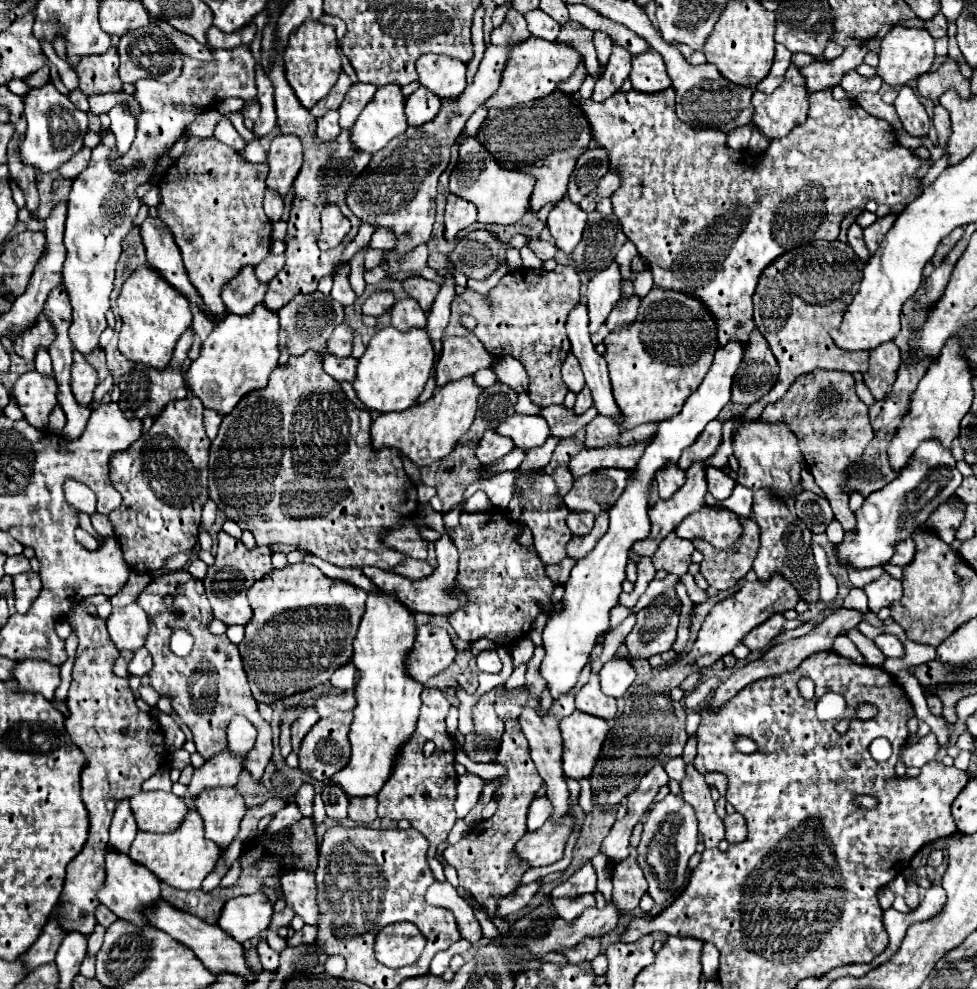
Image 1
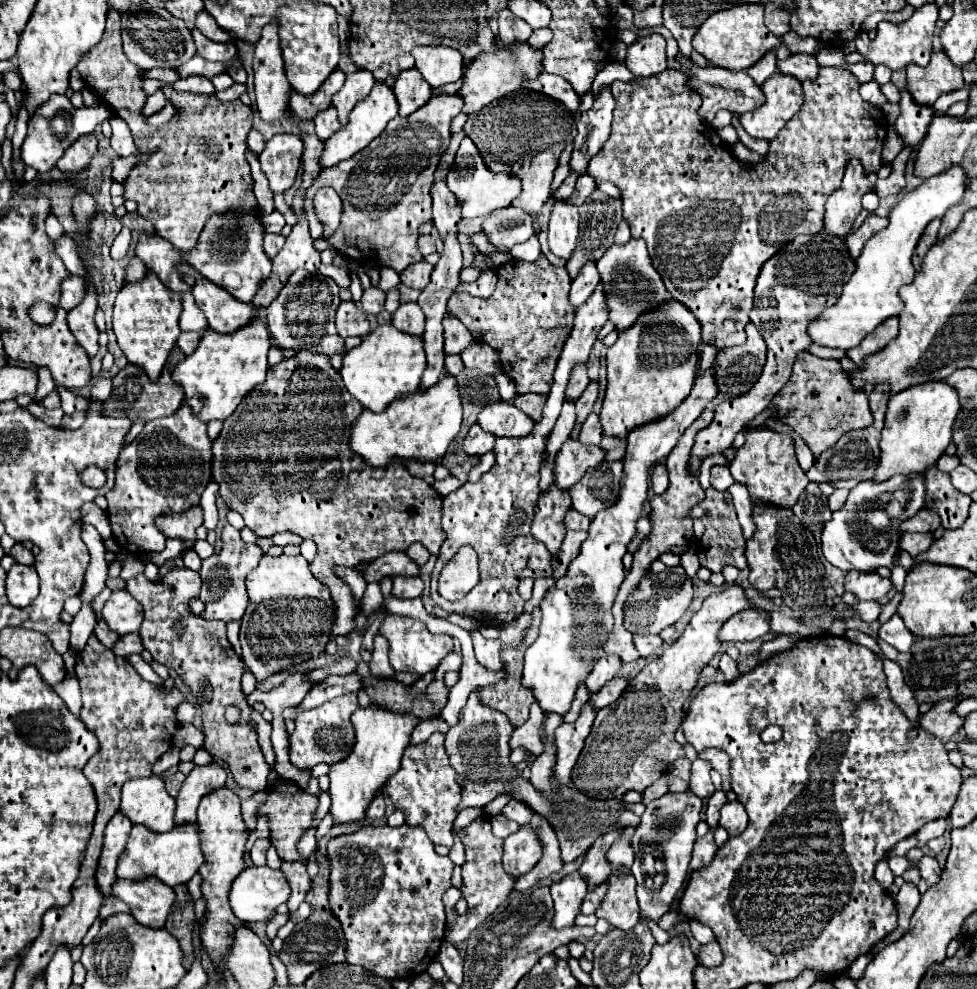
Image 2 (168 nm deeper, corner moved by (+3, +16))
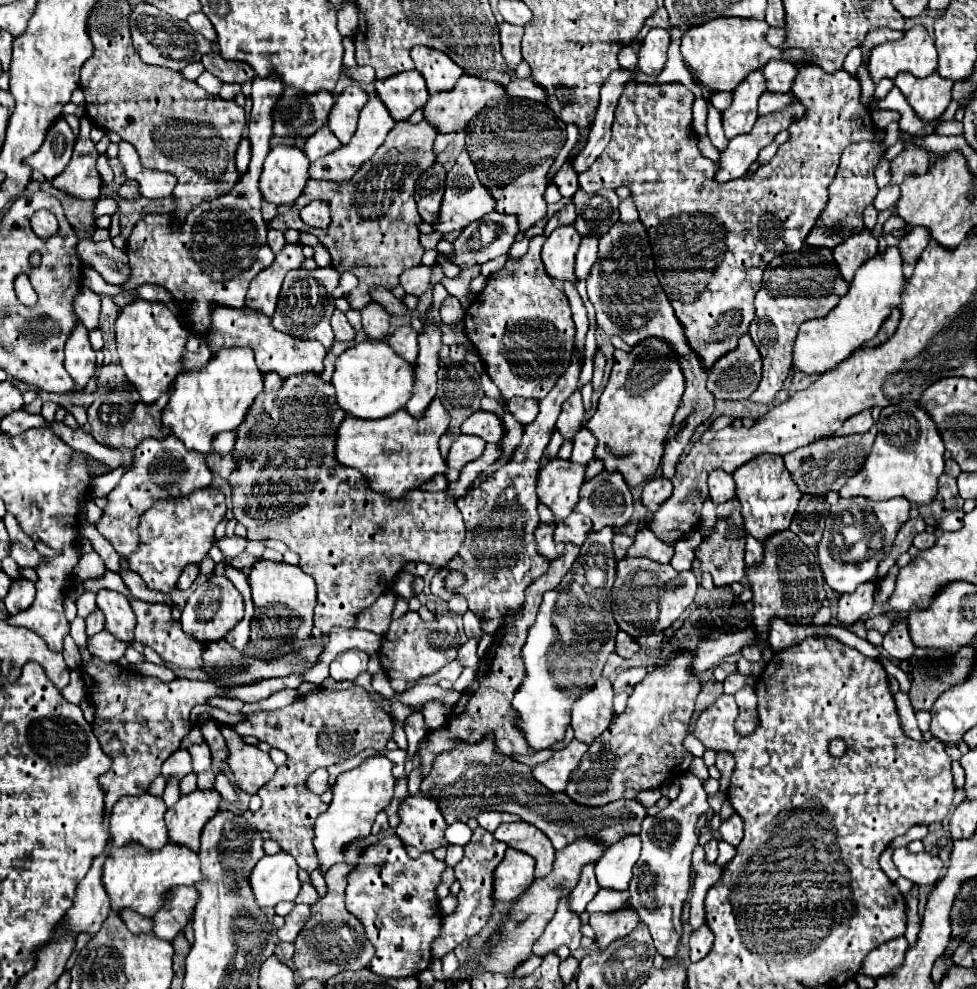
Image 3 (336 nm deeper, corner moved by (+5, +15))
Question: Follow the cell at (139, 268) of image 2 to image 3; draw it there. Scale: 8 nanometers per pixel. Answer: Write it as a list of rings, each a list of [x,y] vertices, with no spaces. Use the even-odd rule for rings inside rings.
[[[79,239],[77,253],[85,265],[91,265],[107,283],[111,285],[125,285],[131,273],[131,265],[127,261],[125,249],[117,249],[111,239],[93,241]]]

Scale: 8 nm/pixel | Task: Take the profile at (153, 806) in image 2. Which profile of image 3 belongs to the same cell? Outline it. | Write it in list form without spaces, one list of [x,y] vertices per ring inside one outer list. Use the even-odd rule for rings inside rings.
[[[143,793],[139,797],[121,797],[115,803],[111,817],[109,817],[109,825],[111,825],[109,831],[111,831],[113,843],[119,847],[119,845],[125,845],[127,841],[137,841],[147,849],[161,849],[167,843],[167,827],[163,821],[165,811],[167,807],[163,799],[151,793]]]

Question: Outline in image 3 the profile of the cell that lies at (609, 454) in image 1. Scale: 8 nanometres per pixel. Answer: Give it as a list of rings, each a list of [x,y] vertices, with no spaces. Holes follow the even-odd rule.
[[[559,457],[551,459],[547,465],[541,467],[539,481],[537,481],[537,495],[539,495],[541,503],[545,503],[553,511],[555,521],[565,519],[573,511],[573,507],[577,505],[579,489],[585,481],[585,469],[587,469],[587,465],[575,465],[569,459],[559,459]]]

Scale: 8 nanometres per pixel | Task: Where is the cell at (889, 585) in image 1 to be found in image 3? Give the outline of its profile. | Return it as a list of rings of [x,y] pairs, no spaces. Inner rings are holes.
[[[871,581],[859,585],[859,589],[855,589],[853,593],[843,593],[839,599],[837,621],[845,627],[861,621],[873,609],[873,595],[875,595],[875,583]]]

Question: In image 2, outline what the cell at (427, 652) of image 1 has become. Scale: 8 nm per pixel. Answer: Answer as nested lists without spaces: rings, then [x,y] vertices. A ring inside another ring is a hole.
[[[387,614],[379,632],[389,642],[389,658],[391,658],[391,666],[395,672],[417,672],[417,674],[433,672],[439,666],[439,662],[449,652],[453,652],[453,638],[451,636],[435,636],[425,626],[419,628],[417,620],[407,618],[407,616]]]

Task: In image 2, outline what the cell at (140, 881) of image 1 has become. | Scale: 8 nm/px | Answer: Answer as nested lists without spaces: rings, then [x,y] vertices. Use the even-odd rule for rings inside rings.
[[[117,880],[113,894],[131,906],[131,914],[139,924],[149,928],[163,928],[175,904],[175,890],[159,880]]]

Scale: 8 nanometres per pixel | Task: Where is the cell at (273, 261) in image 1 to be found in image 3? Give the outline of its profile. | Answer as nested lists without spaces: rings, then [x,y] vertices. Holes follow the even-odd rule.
[[[271,229],[269,235],[267,235],[267,245],[271,247],[273,253],[279,253],[279,251],[283,249],[283,245],[285,245],[285,237],[283,237],[283,233]]]

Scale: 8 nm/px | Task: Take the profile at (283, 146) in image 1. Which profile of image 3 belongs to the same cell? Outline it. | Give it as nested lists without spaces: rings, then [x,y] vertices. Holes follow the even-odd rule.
[[[287,145],[273,147],[265,157],[259,181],[263,197],[275,205],[295,203],[309,179],[307,169],[309,159],[301,149]]]

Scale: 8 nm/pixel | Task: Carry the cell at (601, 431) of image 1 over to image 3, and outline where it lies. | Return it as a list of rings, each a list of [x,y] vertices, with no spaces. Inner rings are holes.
[[[583,425],[583,429],[579,429],[579,433],[573,439],[571,461],[589,463],[593,457],[595,457],[595,435],[587,429],[587,425]]]

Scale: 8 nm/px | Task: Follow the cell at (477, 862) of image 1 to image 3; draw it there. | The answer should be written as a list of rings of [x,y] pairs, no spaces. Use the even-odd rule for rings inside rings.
[[[477,827],[473,831],[473,839],[465,845],[465,855],[463,859],[455,865],[455,877],[461,883],[461,891],[457,895],[457,909],[455,913],[451,913],[449,917],[443,917],[443,929],[441,935],[433,941],[433,957],[443,957],[449,951],[453,951],[457,945],[461,945],[463,941],[471,939],[473,935],[477,935],[485,923],[489,921],[493,907],[495,907],[495,897],[493,897],[493,875],[495,875],[495,867],[501,863],[503,855],[505,855],[507,845],[493,839],[493,835],[481,827]]]

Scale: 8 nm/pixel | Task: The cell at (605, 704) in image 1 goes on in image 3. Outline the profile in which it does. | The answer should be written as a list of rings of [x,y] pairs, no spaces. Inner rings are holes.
[[[631,667],[631,669],[625,669],[623,673],[617,675],[617,679],[613,681],[613,691],[615,691],[613,709],[615,709],[615,713],[623,713],[635,683],[639,683],[645,677],[645,673],[647,673],[645,667]]]

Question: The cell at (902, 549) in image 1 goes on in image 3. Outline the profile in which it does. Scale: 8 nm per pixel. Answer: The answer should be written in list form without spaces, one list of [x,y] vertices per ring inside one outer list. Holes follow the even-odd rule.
[[[923,531],[923,533],[919,533],[919,535],[913,539],[913,545],[915,545],[917,549],[929,549],[929,547],[935,543],[935,539],[937,539],[937,535],[931,535],[931,533]]]

